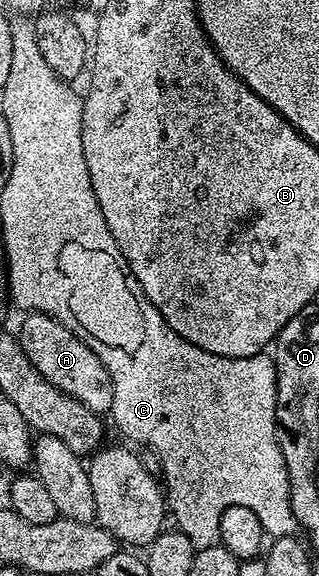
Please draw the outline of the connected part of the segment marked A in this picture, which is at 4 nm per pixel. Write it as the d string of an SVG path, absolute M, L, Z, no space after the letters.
M30 312L23 318L26 319L23 320L22 327L16 330L16 337L36 372L40 372L44 380L56 384L56 388L68 392L68 396L80 400L80 404L84 404L92 412L100 416L109 415L114 385L108 376L108 368L100 364L100 356L96 356L96 352L92 352L92 348L88 348L88 344L84 344L80 336L64 328L64 324L60 324L52 316Z

